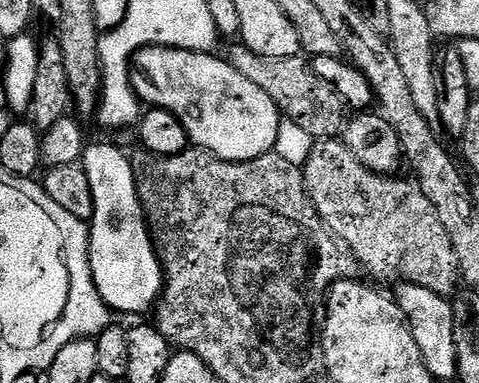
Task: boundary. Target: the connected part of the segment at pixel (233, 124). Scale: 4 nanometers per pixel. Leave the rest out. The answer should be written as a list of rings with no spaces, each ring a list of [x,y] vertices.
[[[146,46],[131,61],[131,86],[140,101],[148,107],[173,112],[173,116],[181,120],[188,139],[198,149],[214,154],[220,162],[248,162],[272,153],[281,121],[277,104],[273,104],[273,100],[269,100],[269,96],[265,96],[257,84],[245,80],[241,72],[234,70],[222,57],[215,56],[211,52],[177,50],[173,46]]]

